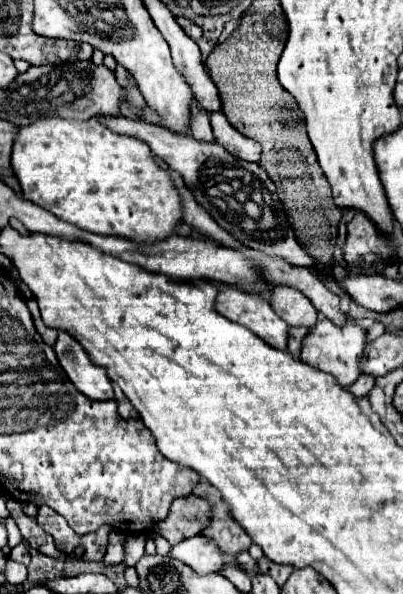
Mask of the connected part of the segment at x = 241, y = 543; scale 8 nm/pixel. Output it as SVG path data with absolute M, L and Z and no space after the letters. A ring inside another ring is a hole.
M205 479L199 483L199 487L195 487L193 491L195 495L205 495L205 499L211 503L213 507L213 519L211 519L211 527L207 527L207 531L203 531L205 537L215 539L219 549L227 555L237 555L243 549L249 549L251 545L251 537L245 533L245 529L231 519L231 509L227 503L223 503L221 493L207 483Z

